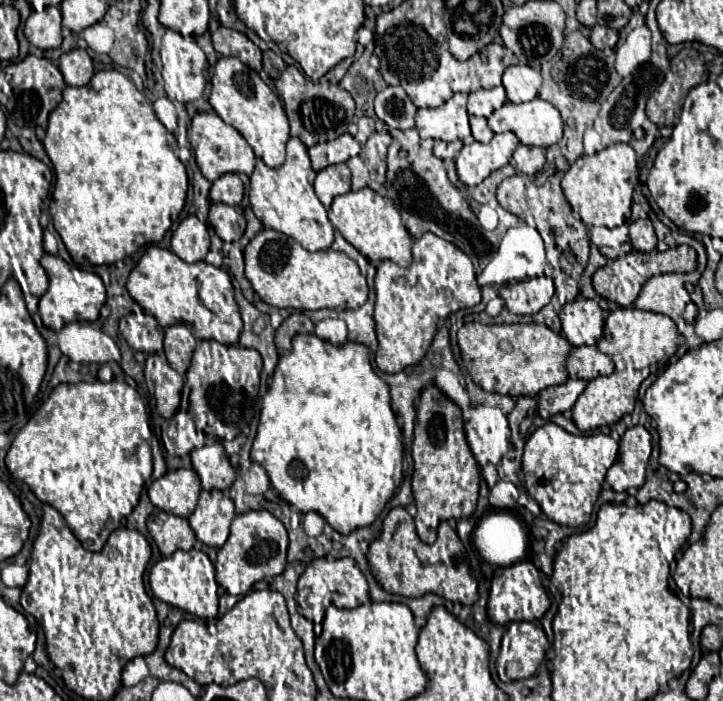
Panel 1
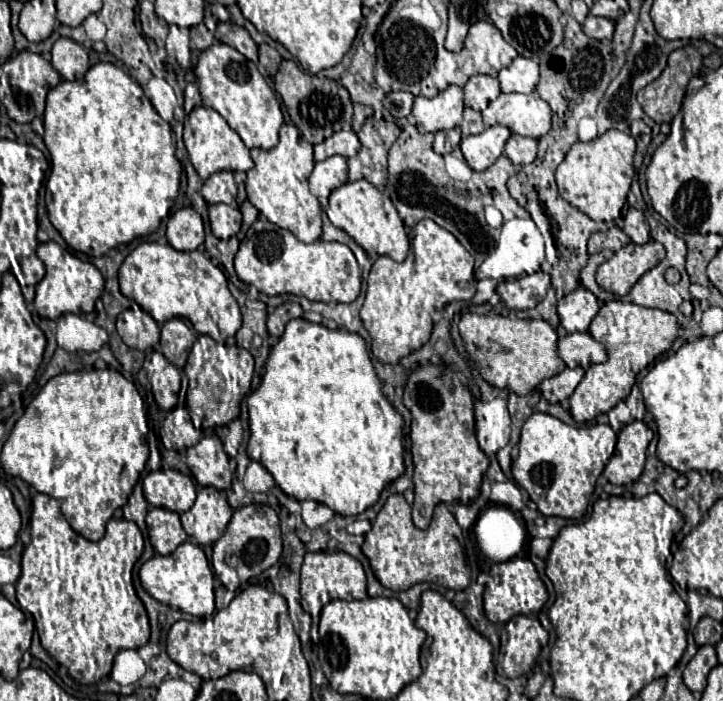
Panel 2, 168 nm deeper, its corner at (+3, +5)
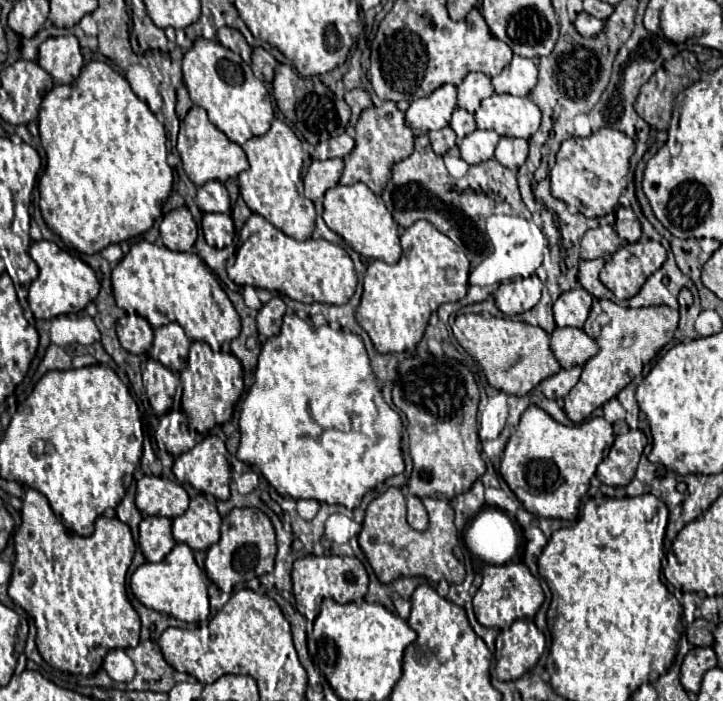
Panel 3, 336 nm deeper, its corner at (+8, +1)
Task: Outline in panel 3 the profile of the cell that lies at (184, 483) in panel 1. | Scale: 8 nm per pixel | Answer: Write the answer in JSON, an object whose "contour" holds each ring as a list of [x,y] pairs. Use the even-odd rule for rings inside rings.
{"contour":[[[144,475],[136,483],[136,507],[146,515],[180,517],[188,509],[190,497],[182,485],[164,477]]]}

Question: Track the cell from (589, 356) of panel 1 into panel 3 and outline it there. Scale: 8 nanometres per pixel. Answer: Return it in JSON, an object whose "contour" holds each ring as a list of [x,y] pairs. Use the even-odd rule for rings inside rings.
{"contour":[[[556,327],[550,335],[550,347],[564,369],[574,365],[582,367],[590,357],[598,353],[596,341],[576,327]]]}

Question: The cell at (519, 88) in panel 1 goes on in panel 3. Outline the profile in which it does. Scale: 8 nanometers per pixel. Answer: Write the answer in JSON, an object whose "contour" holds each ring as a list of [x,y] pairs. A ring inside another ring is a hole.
{"contour":[[[514,55],[510,65],[502,69],[500,75],[492,77],[492,85],[496,93],[510,93],[518,97],[526,97],[538,81],[538,67],[532,59]]]}

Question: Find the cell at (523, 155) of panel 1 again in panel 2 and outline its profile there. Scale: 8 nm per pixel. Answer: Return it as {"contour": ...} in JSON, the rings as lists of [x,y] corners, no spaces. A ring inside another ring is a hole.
{"contour":[[[511,135],[511,139],[505,145],[505,155],[515,165],[529,165],[537,157],[537,139],[521,137],[521,135]]]}

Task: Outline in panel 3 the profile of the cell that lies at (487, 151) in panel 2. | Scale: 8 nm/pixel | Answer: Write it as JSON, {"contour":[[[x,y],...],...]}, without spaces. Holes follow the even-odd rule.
{"contour":[[[476,129],[468,137],[464,137],[464,141],[460,143],[460,157],[470,165],[488,161],[494,157],[498,139],[500,139],[500,135],[496,131]]]}

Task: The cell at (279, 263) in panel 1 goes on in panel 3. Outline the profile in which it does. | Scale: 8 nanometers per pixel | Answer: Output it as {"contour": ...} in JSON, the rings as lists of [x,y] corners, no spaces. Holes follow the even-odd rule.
{"contour":[[[252,215],[242,227],[242,245],[236,251],[236,261],[228,267],[228,277],[236,285],[252,285],[258,289],[276,291],[302,303],[346,303],[356,289],[356,273],[350,255],[326,239],[298,241],[284,235],[262,215]]]}

